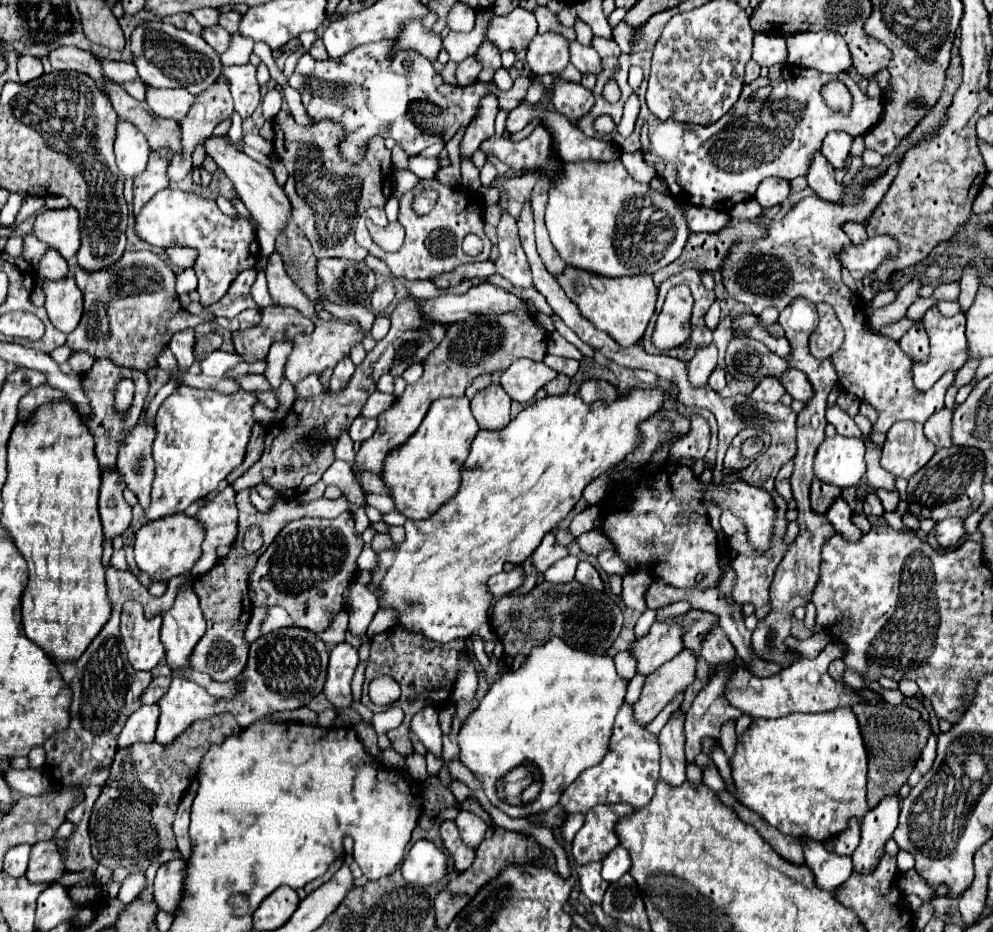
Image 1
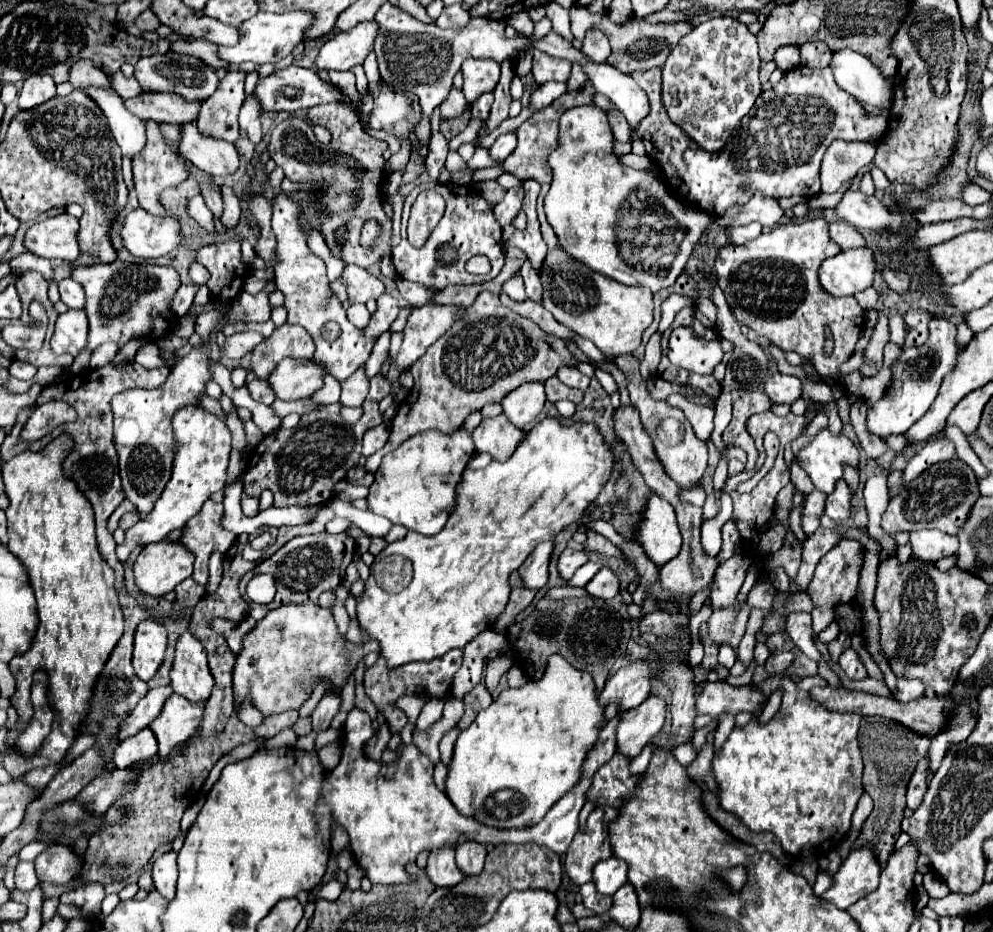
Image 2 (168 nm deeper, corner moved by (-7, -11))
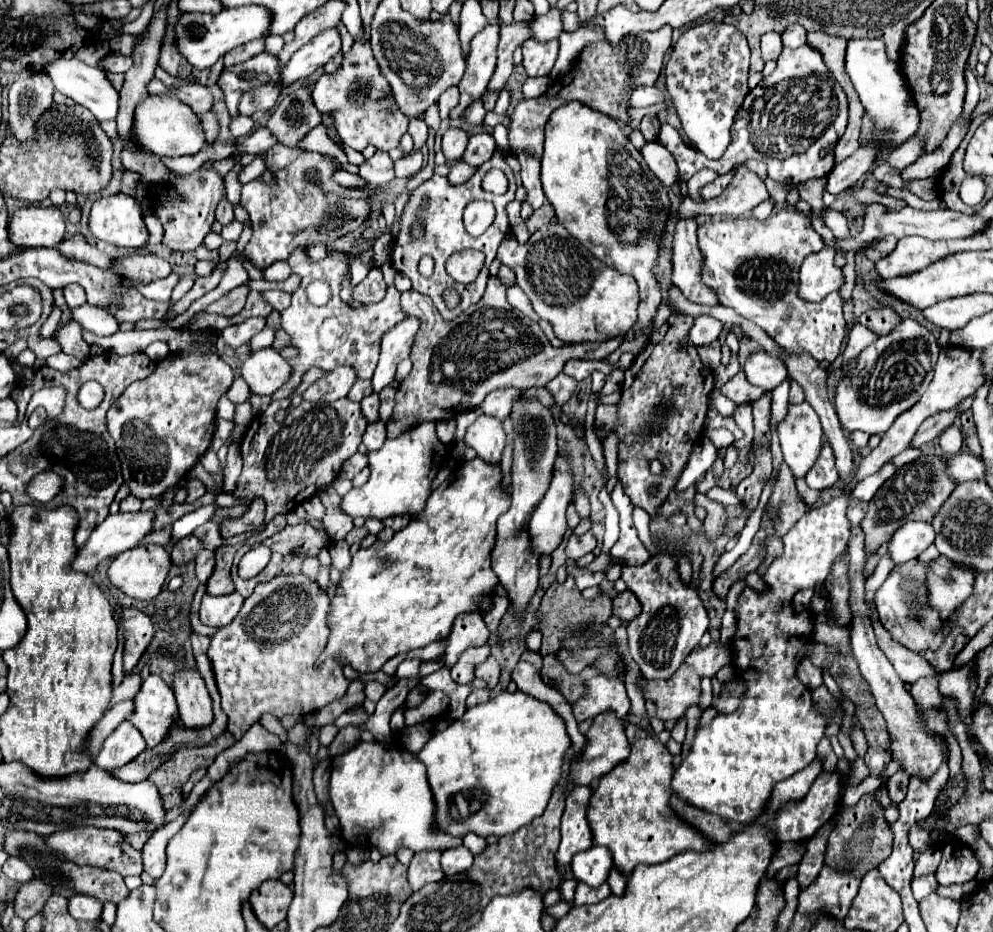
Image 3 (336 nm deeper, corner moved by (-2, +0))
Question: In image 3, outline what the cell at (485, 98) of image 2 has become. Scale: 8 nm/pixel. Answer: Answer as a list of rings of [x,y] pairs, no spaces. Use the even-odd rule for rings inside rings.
[[[482,100],[474,102],[474,106],[470,106],[470,108],[464,112],[464,120],[466,120],[468,124],[472,124],[472,126],[482,126],[484,116],[486,116],[486,110],[484,110],[484,106],[482,106]]]

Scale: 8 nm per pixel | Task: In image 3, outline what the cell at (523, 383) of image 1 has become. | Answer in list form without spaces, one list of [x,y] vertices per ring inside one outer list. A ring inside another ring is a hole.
[[[502,388],[502,390],[494,390],[490,392],[484,402],[480,404],[480,410],[486,414],[486,416],[494,416],[498,420],[506,420],[510,410],[512,410],[512,400],[514,400],[514,394],[518,394],[518,390],[514,388]]]

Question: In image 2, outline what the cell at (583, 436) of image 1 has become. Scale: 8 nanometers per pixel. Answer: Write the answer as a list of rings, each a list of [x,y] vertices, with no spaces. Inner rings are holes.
[[[545,417],[525,435],[505,463],[493,459],[485,469],[465,469],[459,485],[459,505],[445,529],[435,537],[409,531],[403,541],[391,545],[395,553],[411,561],[411,583],[401,593],[389,595],[377,587],[371,575],[363,595],[357,599],[357,621],[371,639],[381,643],[381,655],[387,659],[387,665],[399,667],[411,661],[433,661],[451,649],[463,649],[467,641],[493,627],[509,601],[509,573],[519,569],[541,541],[551,541],[567,525],[581,521],[585,509],[597,499],[617,463],[619,457],[605,443],[595,423],[573,421],[567,427],[555,417]]]

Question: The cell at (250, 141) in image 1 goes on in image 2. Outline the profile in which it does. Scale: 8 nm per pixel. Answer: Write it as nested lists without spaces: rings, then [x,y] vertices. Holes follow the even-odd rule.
[[[229,71],[221,83],[219,89],[201,101],[199,115],[195,119],[195,125],[199,127],[199,133],[205,137],[215,139],[227,139],[235,143],[239,139],[239,109],[245,99],[243,89],[243,71]]]

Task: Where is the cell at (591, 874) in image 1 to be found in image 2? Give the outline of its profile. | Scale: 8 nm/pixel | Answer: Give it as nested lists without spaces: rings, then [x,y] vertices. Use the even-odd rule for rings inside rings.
[[[591,881],[585,883],[585,885],[581,885],[581,895],[583,895],[583,905],[585,905],[589,911],[597,913],[597,915],[607,913],[609,907],[611,907],[611,903],[613,903],[611,897],[609,897],[609,895],[601,895]]]

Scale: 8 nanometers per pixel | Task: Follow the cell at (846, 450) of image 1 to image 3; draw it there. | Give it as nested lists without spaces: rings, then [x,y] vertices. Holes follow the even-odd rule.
[[[808,402],[788,404],[788,414],[776,426],[784,462],[790,466],[796,478],[804,478],[806,470],[814,466],[818,450],[822,446],[822,428],[818,414],[814,414]]]

